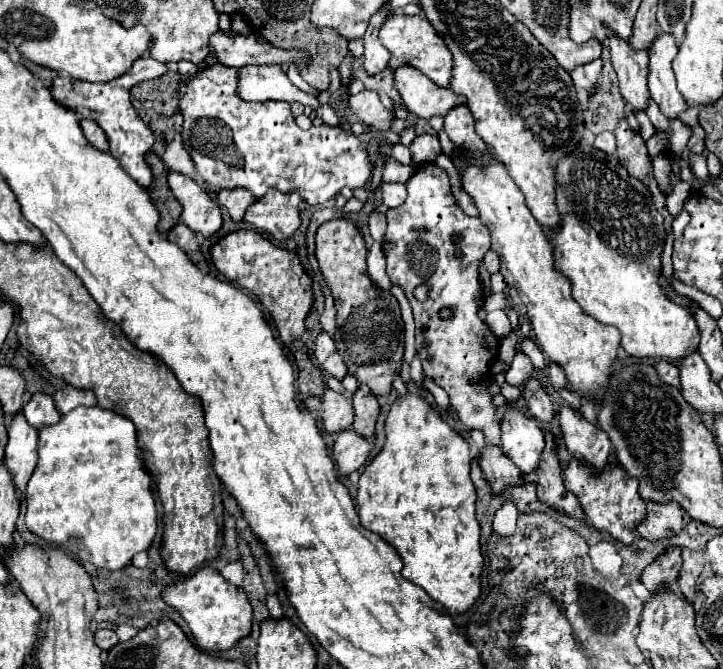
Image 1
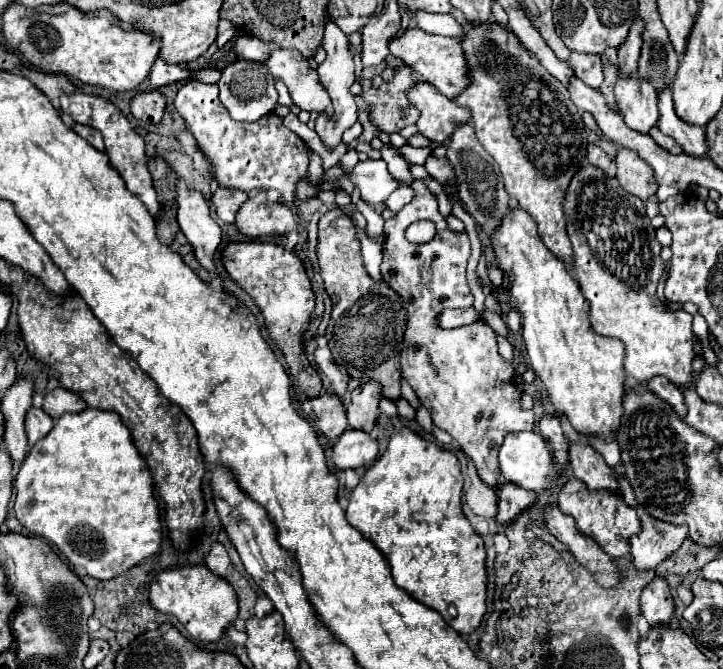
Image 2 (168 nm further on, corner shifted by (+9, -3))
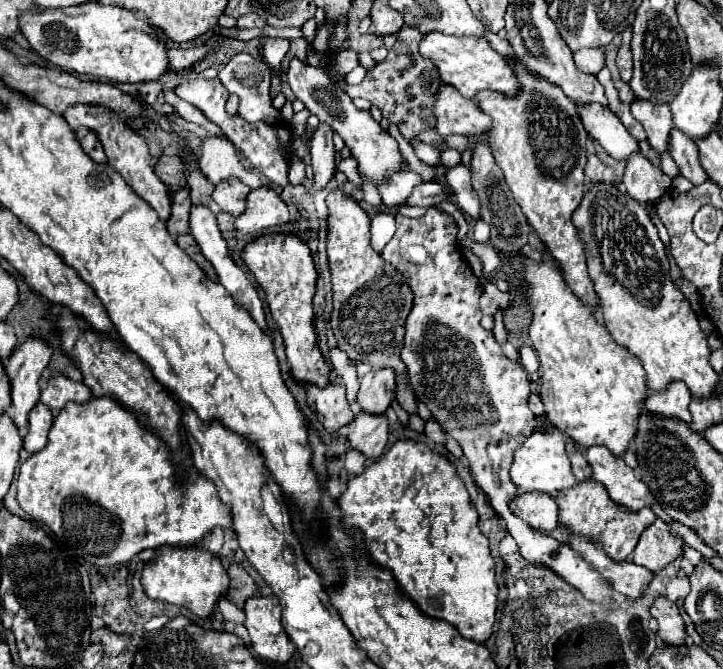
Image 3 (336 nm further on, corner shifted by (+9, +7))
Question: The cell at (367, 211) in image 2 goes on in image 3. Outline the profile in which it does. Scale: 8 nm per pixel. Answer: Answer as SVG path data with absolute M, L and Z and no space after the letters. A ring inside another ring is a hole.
M348 156L348 158L344 158L340 164L338 164L338 170L340 172L344 172L354 184L358 184L360 182L360 174L358 174L358 164L354 162L354 156Z

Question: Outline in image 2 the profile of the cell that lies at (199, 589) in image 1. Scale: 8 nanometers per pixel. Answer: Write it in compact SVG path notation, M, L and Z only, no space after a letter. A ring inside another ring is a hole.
M204 564L182 566L182 568L168 568L154 576L150 582L150 604L160 610L176 616L188 634L196 640L216 642L224 634L224 630L236 620L238 604L234 596L234 588L230 584L212 574Z

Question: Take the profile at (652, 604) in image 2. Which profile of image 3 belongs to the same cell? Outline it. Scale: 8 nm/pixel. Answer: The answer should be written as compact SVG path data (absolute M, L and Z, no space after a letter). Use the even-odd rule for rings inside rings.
M658 596L654 600L654 606L650 606L650 614L658 620L658 636L670 644L670 646L680 646L686 638L684 632L684 622L678 612L678 606L670 602L664 596Z

